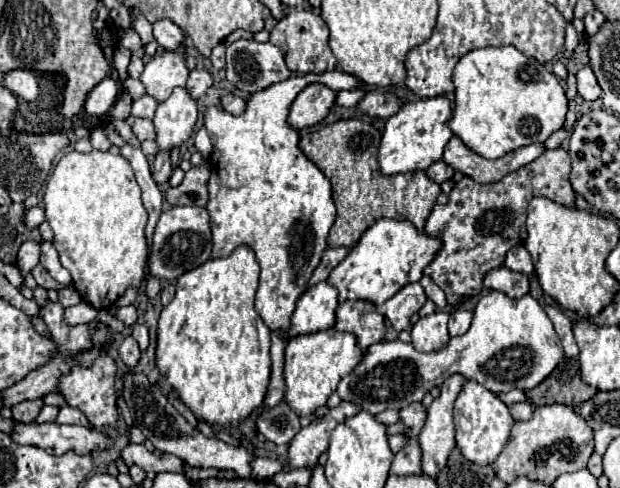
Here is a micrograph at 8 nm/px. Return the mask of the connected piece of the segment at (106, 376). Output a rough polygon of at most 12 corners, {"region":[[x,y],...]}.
{"region":[[116,362],[90,368],[60,378],[60,394],[94,428],[118,420]]}

